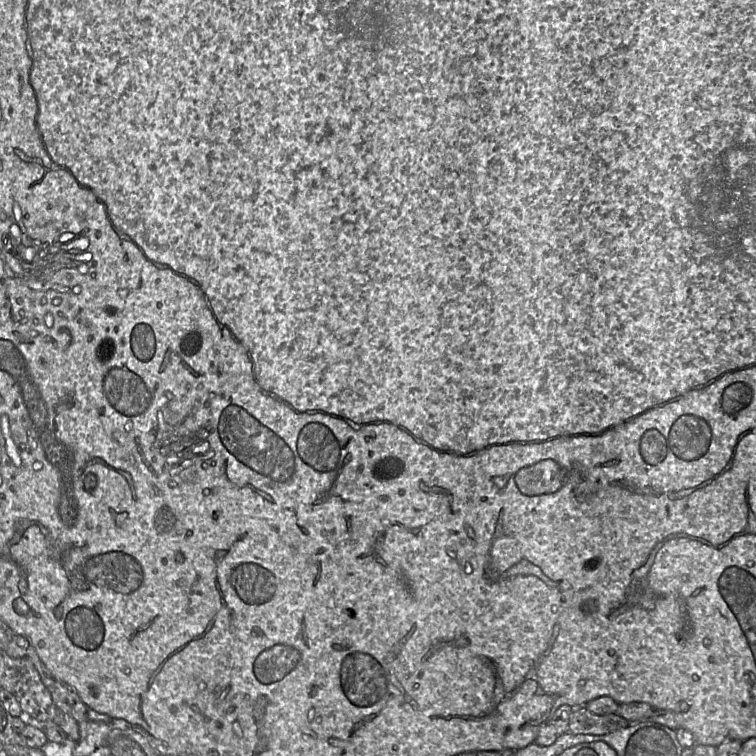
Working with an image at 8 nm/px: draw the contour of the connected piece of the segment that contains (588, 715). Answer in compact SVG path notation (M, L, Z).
M574 707L568 729L572 734L604 735L626 728L630 722L618 714L597 715L586 707Z

